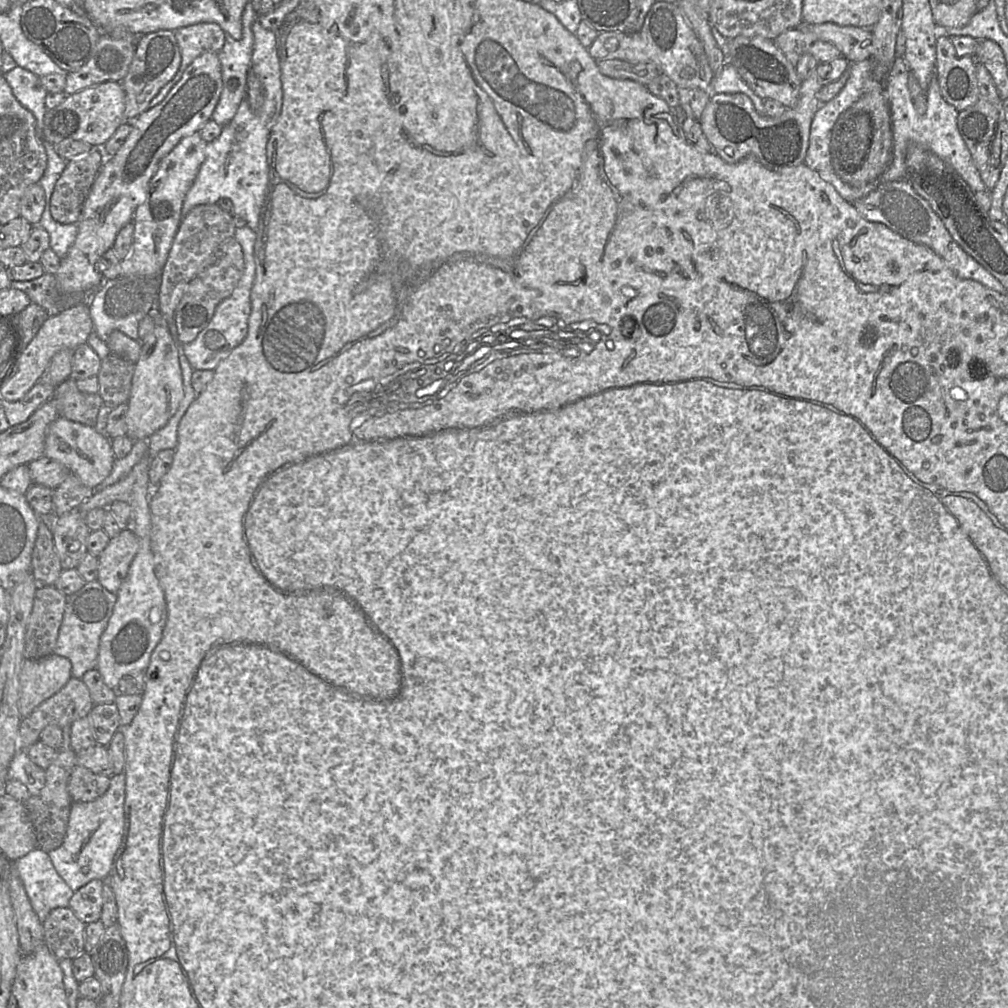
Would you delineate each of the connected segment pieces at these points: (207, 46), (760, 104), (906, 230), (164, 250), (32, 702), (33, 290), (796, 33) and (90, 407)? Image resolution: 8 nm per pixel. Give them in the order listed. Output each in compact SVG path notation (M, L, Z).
M198 23L181 27L175 30L174 34L181 53L179 69L150 101L149 108L155 107L166 97L195 58L206 52L218 54L224 46L226 33L216 23Z
M725 62L719 73L714 75L710 91L712 93L743 93L747 95L760 115L766 115L764 100L756 95L744 82L736 68Z
M907 180L882 183L852 204L866 220L883 223L904 238L932 249L959 278L972 279L999 293L1007 293L998 279L956 243L929 203Z
M198 132L184 137L159 163L152 176L145 198L134 213L134 236L130 255L121 261L120 275L160 277L169 250L182 220L185 196L205 159L206 142Z
M52 653L40 659L24 659L20 671L19 709L22 718L28 717L41 703L61 690L72 677L69 659Z
M46 272L33 280L12 281L10 287L25 292L32 303L46 309L50 316L83 300L89 302L95 291L65 293L60 289L55 275Z
M801 28L789 29L781 33L773 40L773 43L793 66L796 66L805 54L811 54L819 63L825 63L841 56L840 51L833 44Z
M72 378L56 386L51 397L58 416L94 427L100 407L103 404L98 393L85 393L78 389Z

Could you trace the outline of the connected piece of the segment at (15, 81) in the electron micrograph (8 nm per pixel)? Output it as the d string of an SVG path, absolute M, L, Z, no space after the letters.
M17 66L4 74L4 78L12 89L15 98L36 118L37 133L41 136L44 115L47 111L45 98L48 94L40 77Z

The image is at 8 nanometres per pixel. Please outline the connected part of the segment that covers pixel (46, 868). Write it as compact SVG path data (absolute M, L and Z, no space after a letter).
M35 848L12 862L39 921L59 907L68 907L73 891L56 872L49 855Z

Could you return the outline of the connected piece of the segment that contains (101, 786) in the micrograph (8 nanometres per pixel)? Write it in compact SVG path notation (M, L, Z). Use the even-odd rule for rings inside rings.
M76 764L68 782L68 792L73 802L91 802L101 797L110 786L110 777L93 773L88 768Z

